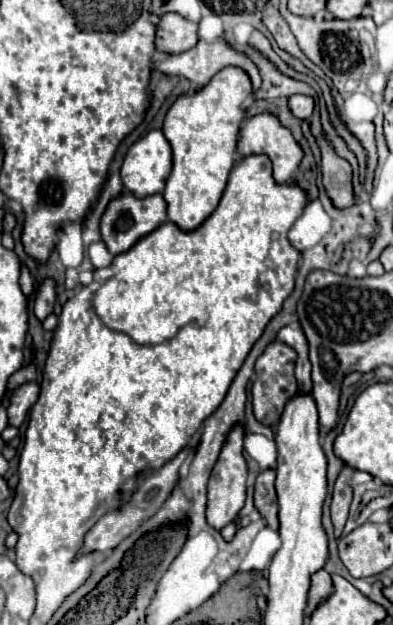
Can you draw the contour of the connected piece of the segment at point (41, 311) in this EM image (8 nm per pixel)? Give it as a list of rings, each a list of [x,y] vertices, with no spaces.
[[[52,277],[44,279],[38,293],[36,293],[36,299],[34,299],[34,315],[44,321],[52,309],[54,309],[54,303],[56,303],[56,283]]]

